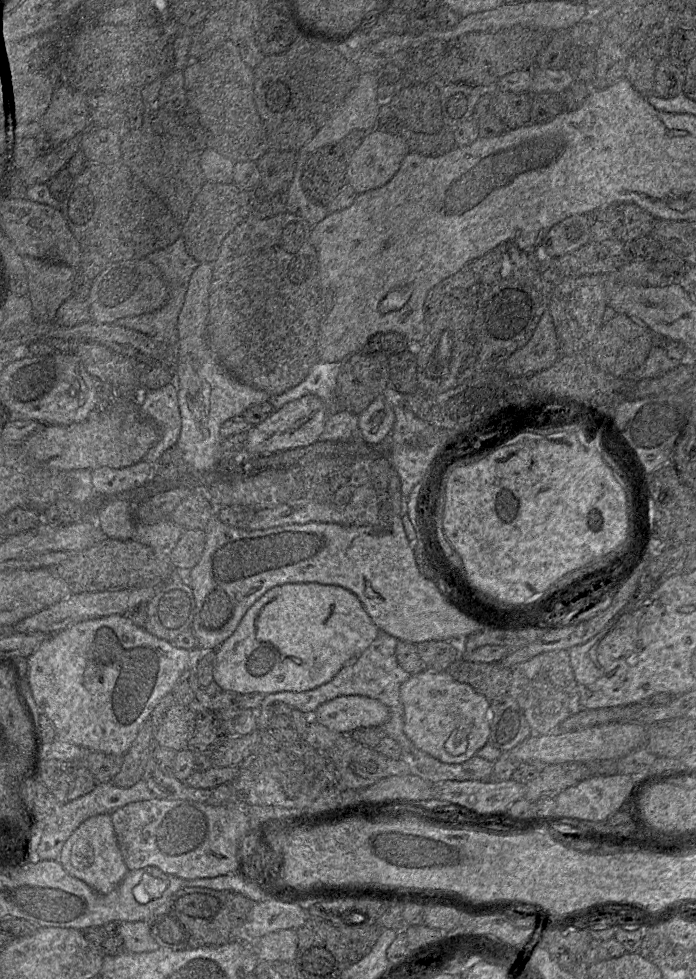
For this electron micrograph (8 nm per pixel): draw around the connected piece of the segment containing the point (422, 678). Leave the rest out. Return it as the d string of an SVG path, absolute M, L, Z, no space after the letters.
M424 671L410 675L400 686L404 710L404 733L420 750L447 764L463 763L481 749L490 734L490 701L470 685L454 680L446 671Z

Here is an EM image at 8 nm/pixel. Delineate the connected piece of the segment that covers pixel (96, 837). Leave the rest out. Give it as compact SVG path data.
M102 813L82 822L66 840L59 856L60 864L71 876L101 894L114 890L129 871L119 849L110 815Z

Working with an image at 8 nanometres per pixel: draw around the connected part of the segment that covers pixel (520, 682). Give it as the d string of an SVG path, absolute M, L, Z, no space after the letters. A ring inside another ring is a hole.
M567 650L541 653L516 665L511 670L512 680L507 693L522 709L531 728L531 735L555 733L561 722L582 709Z

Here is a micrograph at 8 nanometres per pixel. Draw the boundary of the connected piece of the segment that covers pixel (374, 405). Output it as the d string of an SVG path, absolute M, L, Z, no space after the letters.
M379 395L358 416L363 441L368 444L384 442L390 435L394 421L391 404L384 395Z

